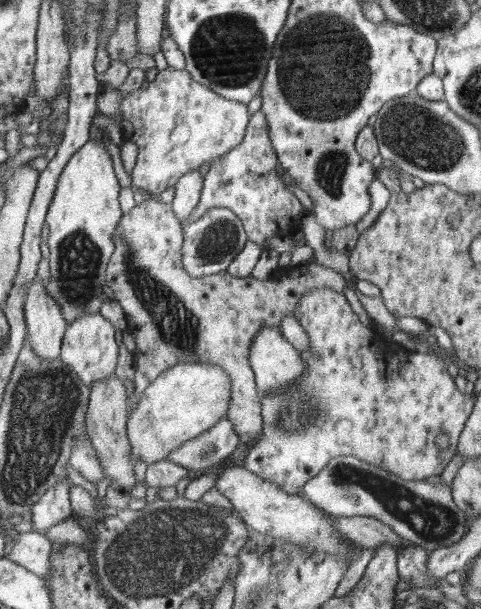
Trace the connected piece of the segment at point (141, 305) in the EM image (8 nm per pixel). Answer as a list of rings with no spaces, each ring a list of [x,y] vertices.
[[[143,200],[132,212],[125,214],[120,228],[115,232],[115,252],[112,254],[107,274],[107,285],[112,289],[114,298],[120,303],[129,322],[127,330],[136,338],[134,362],[139,372],[153,382],[165,369],[177,364],[199,362],[221,365],[231,375],[233,398],[228,416],[235,424],[235,432],[241,436],[241,444],[255,440],[263,432],[263,395],[257,386],[257,378],[250,363],[253,338],[263,328],[280,328],[283,320],[293,314],[305,294],[313,288],[333,288],[341,294],[347,290],[345,278],[331,268],[316,264],[315,260],[296,262],[283,272],[279,280],[258,280],[253,276],[239,278],[228,271],[193,278],[183,268],[183,245],[185,232],[176,216],[171,202],[164,200]]]

